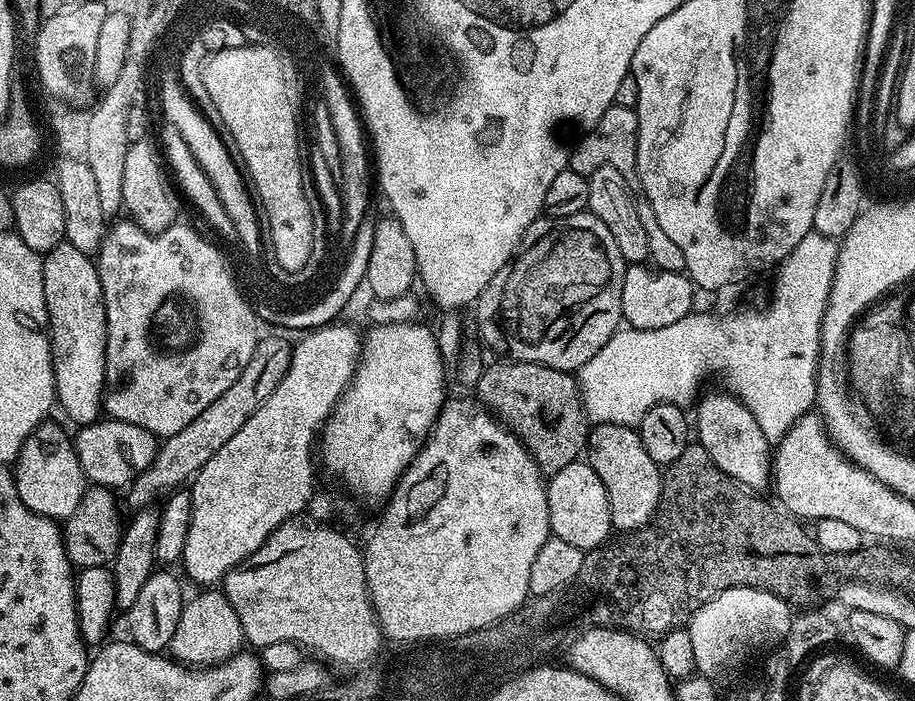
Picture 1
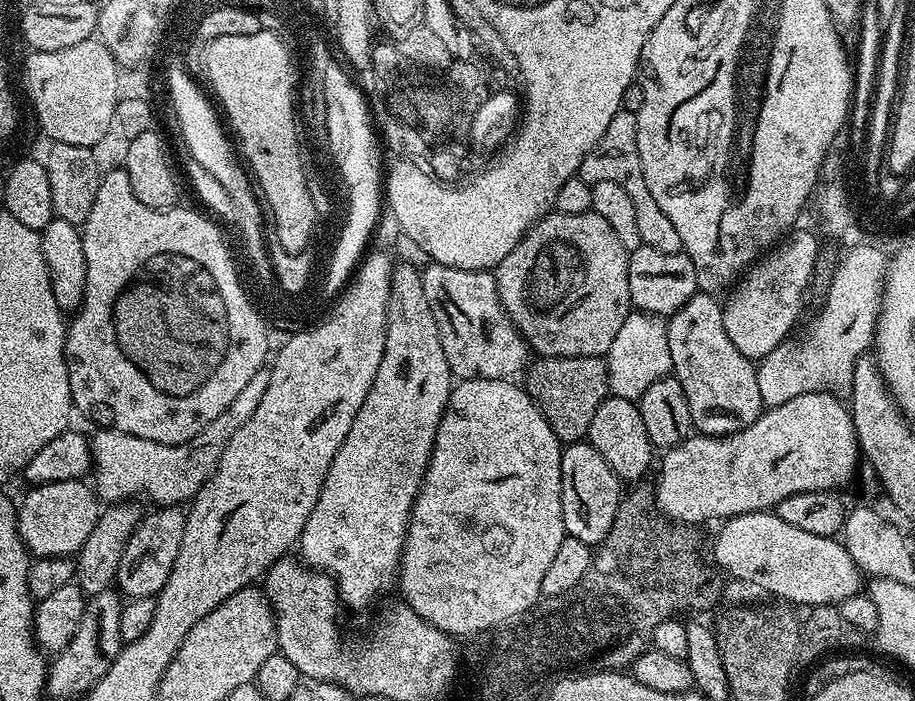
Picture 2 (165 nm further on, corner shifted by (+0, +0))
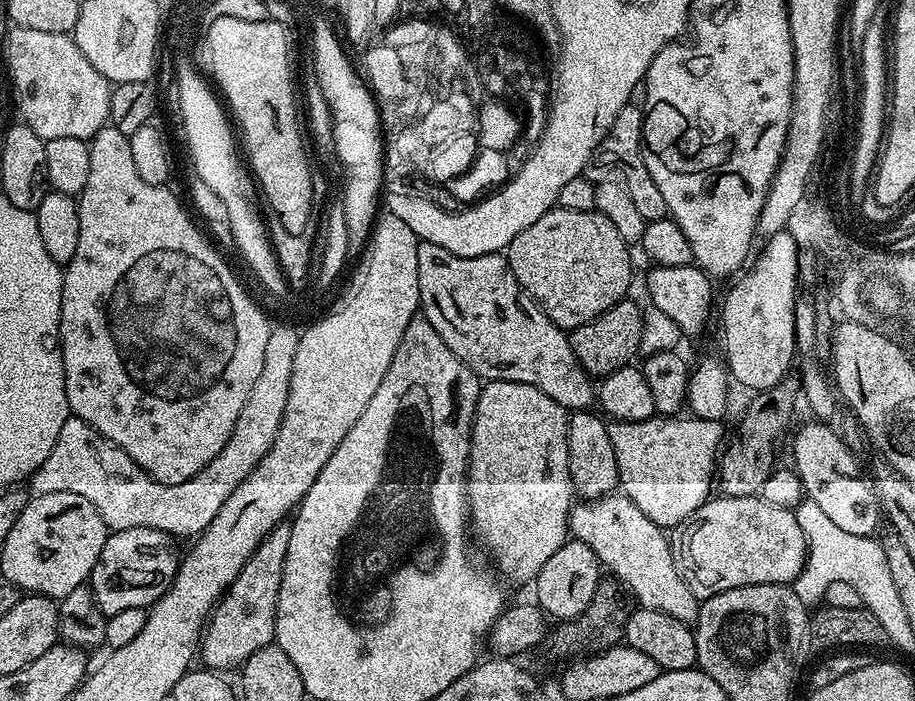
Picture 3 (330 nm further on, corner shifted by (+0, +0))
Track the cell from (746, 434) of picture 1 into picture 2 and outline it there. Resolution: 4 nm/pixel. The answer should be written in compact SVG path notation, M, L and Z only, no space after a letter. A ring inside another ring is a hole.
M697 291L695 296L667 317L672 372L686 390L693 429L706 436L729 436L750 426L765 411L762 390L758 390L756 364L747 360L730 342L722 322L724 309L715 295Z

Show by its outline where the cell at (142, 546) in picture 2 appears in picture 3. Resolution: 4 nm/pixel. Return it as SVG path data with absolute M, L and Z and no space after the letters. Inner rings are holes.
M131 528L109 534L90 577L92 596L105 617L121 610L147 610L166 594L178 567L178 552L176 556L172 544L175 544L173 537L153 528Z

